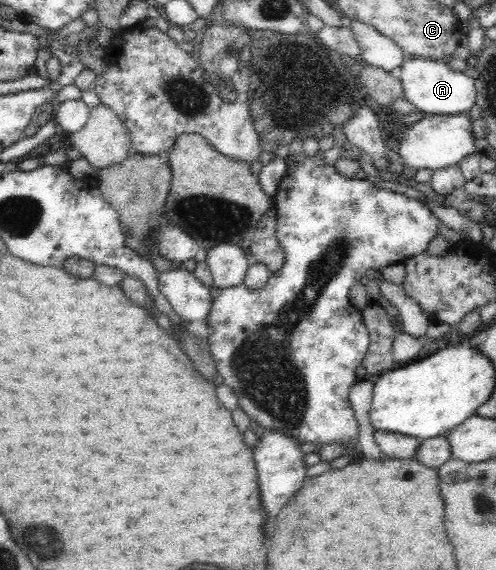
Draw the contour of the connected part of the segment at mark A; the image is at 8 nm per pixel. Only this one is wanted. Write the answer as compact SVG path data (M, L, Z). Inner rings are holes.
M406 58L396 75L403 85L404 97L416 106L417 110L428 115L469 114L476 104L475 80L463 72L456 72L444 60L425 60L424 58Z

